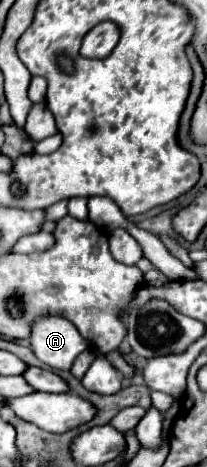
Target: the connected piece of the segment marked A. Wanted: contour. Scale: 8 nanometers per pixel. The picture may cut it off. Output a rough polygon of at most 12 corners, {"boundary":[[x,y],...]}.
{"boundary":[[60,316],[32,324],[30,346],[54,370],[90,348]]}

